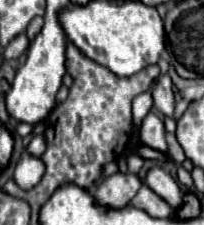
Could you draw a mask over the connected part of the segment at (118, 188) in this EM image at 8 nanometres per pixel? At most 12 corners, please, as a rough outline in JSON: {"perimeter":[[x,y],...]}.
{"perimeter":[[135,173],[105,177],[95,189],[101,205],[125,207],[139,191]]}

